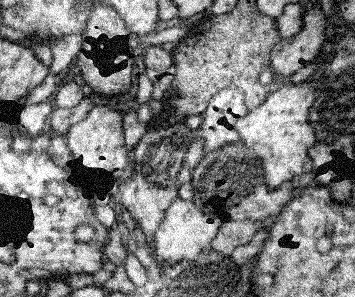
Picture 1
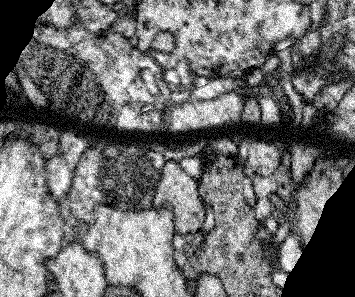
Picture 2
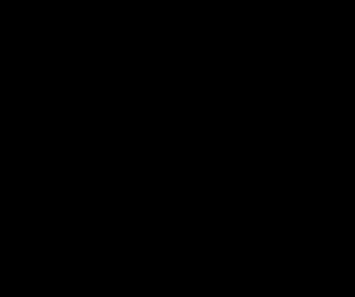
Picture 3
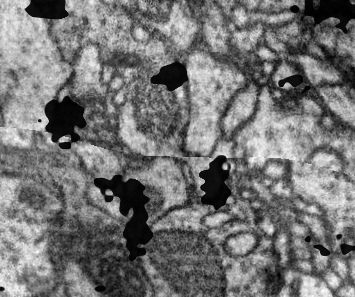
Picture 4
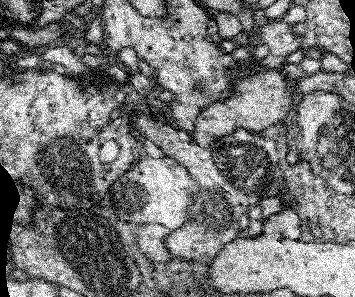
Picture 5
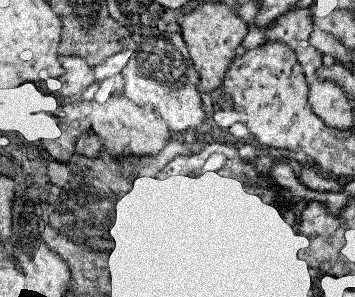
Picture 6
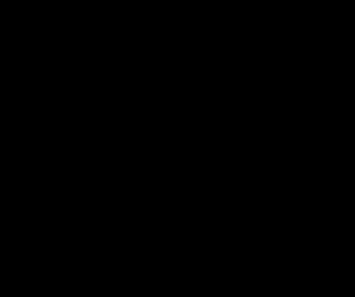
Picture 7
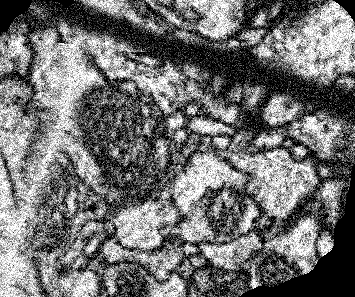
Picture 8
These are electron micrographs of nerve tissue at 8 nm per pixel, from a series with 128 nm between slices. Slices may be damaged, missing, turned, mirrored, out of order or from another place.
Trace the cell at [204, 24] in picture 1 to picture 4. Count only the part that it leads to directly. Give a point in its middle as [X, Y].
[80, 19]

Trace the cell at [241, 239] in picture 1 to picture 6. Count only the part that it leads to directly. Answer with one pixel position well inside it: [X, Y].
[85, 145]

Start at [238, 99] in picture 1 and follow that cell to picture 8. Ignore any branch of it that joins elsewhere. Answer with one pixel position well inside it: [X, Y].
[137, 294]

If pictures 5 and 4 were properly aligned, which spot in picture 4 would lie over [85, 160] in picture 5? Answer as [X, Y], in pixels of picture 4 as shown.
[186, 235]

